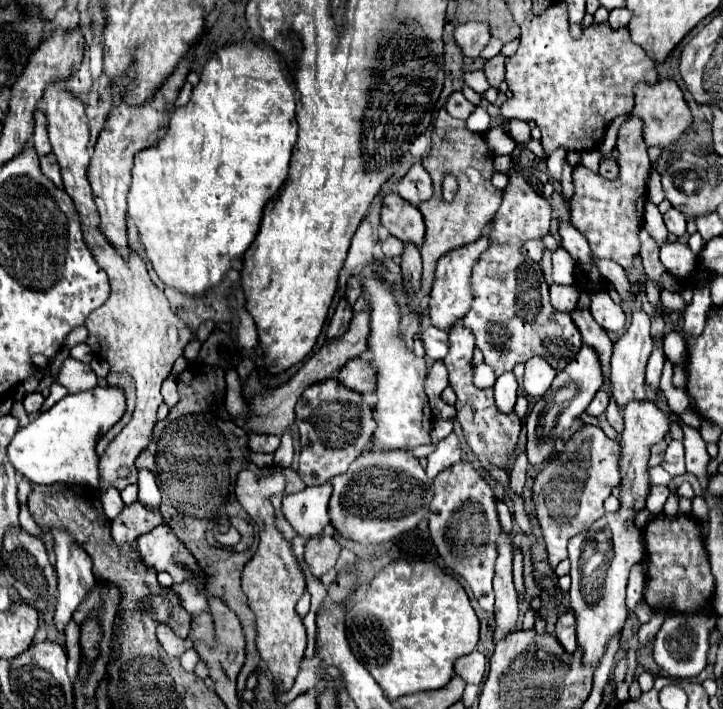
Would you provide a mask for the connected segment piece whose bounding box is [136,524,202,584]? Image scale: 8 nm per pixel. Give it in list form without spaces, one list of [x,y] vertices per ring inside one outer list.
[[[168,524],[152,528],[136,542],[140,562],[156,572],[168,572],[176,584],[202,574],[196,558],[180,544]]]

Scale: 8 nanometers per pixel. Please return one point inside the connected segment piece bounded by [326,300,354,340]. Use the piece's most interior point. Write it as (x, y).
(343, 315)

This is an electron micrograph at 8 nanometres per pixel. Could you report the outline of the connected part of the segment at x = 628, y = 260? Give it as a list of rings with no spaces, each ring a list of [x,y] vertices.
[[[630,118],[626,120],[618,130],[618,142],[616,142],[616,164],[618,164],[618,176],[614,180],[608,180],[600,174],[594,174],[586,166],[576,166],[572,172],[574,178],[574,198],[572,204],[572,224],[582,232],[582,236],[588,240],[592,258],[616,258],[624,266],[624,270],[634,268],[634,258],[640,254],[640,240],[638,232],[644,222],[644,204],[646,204],[646,180],[652,170],[650,158],[648,158],[648,146],[642,140],[642,120]]]

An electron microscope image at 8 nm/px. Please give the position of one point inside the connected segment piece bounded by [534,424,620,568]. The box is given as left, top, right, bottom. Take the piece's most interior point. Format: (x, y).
(569, 495)

